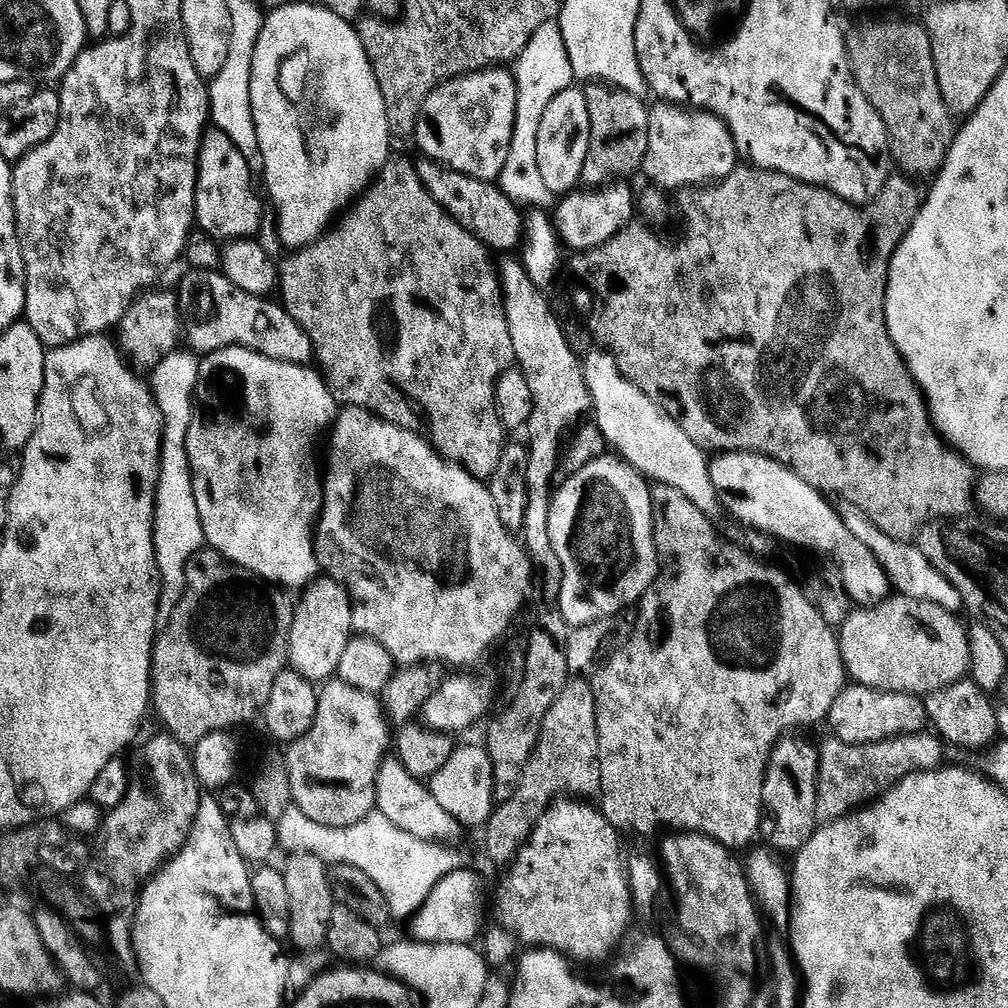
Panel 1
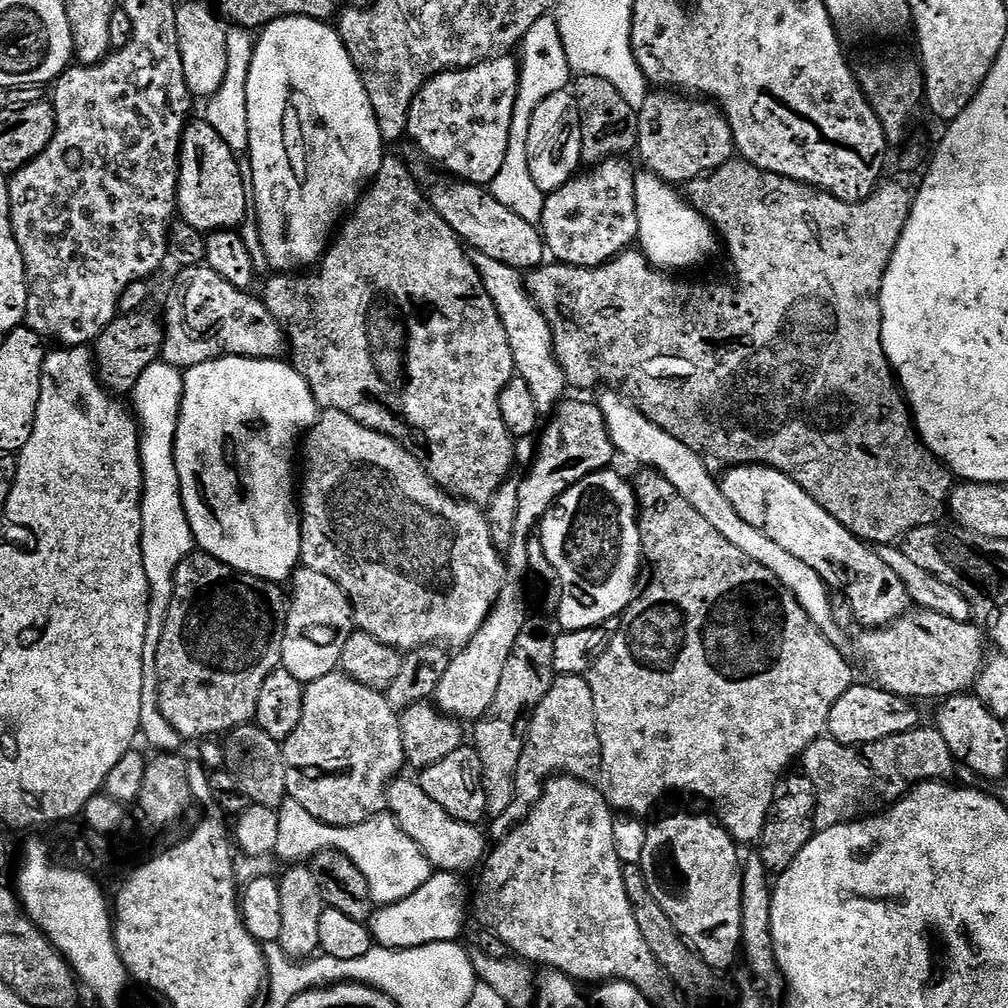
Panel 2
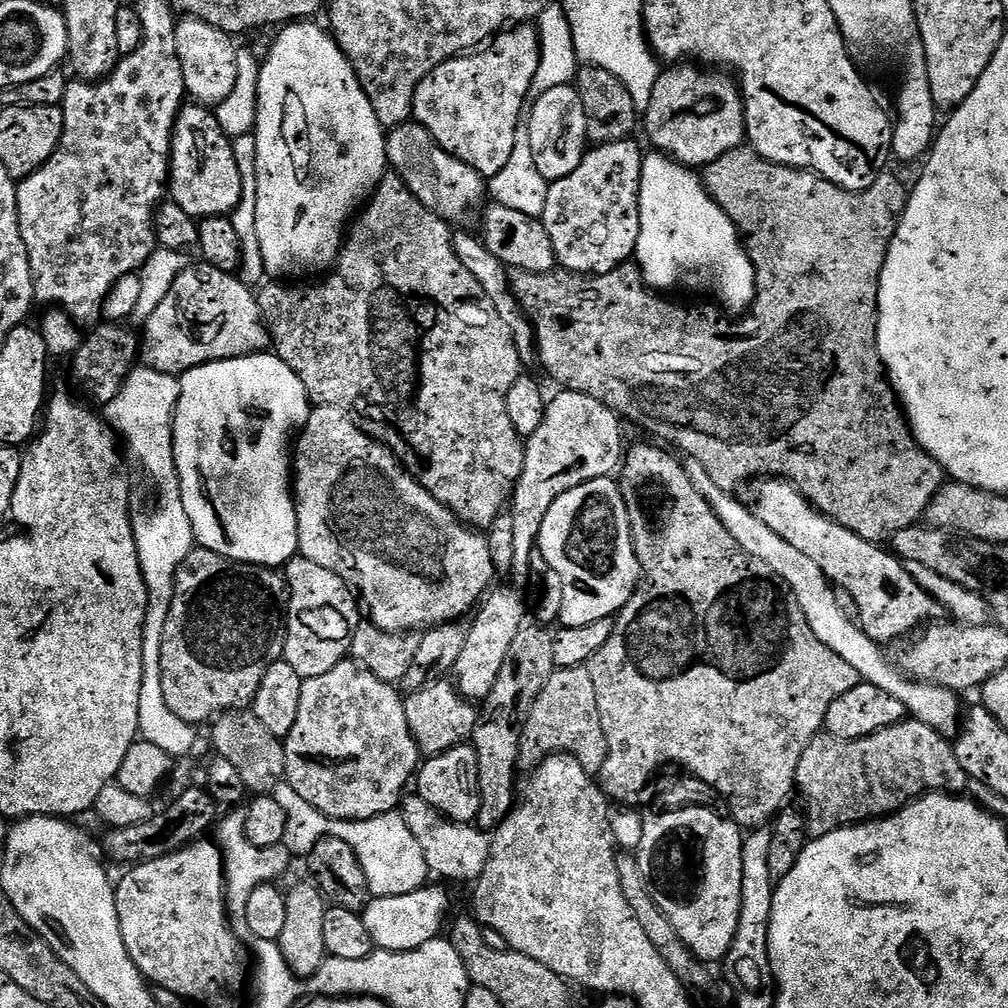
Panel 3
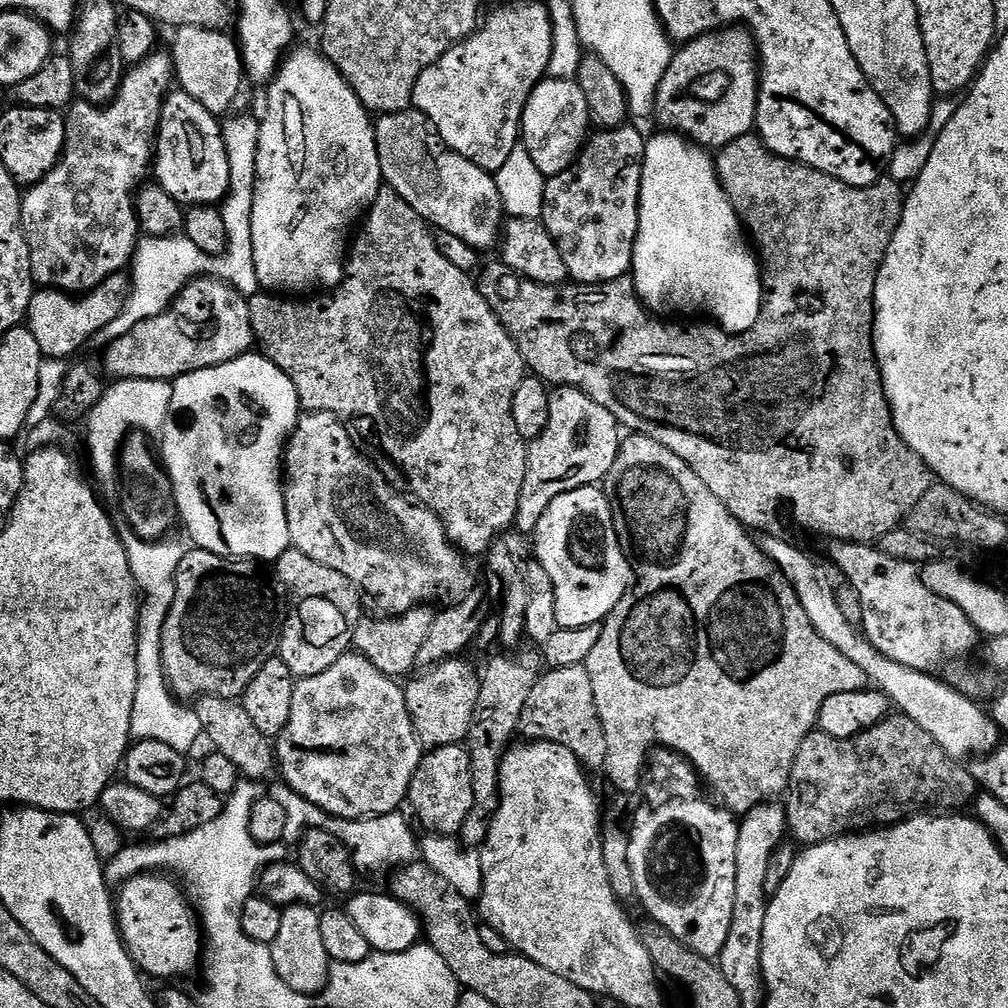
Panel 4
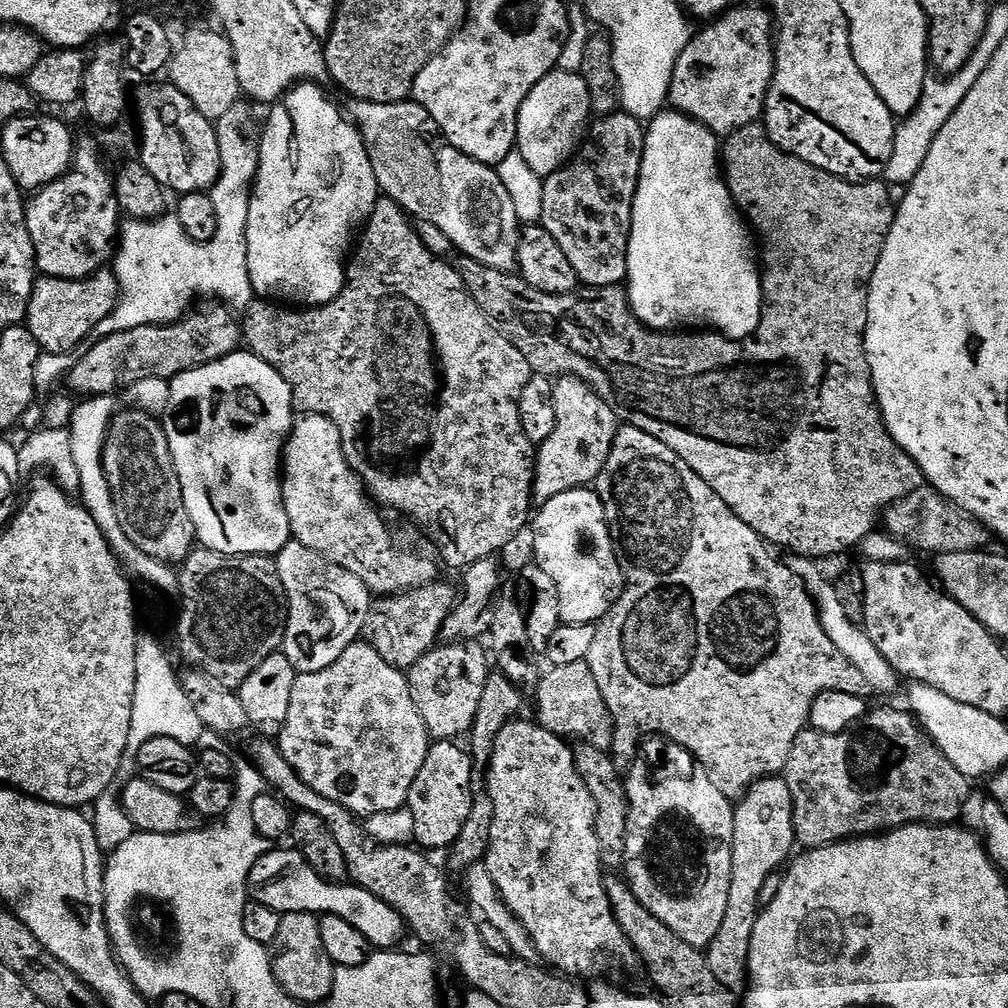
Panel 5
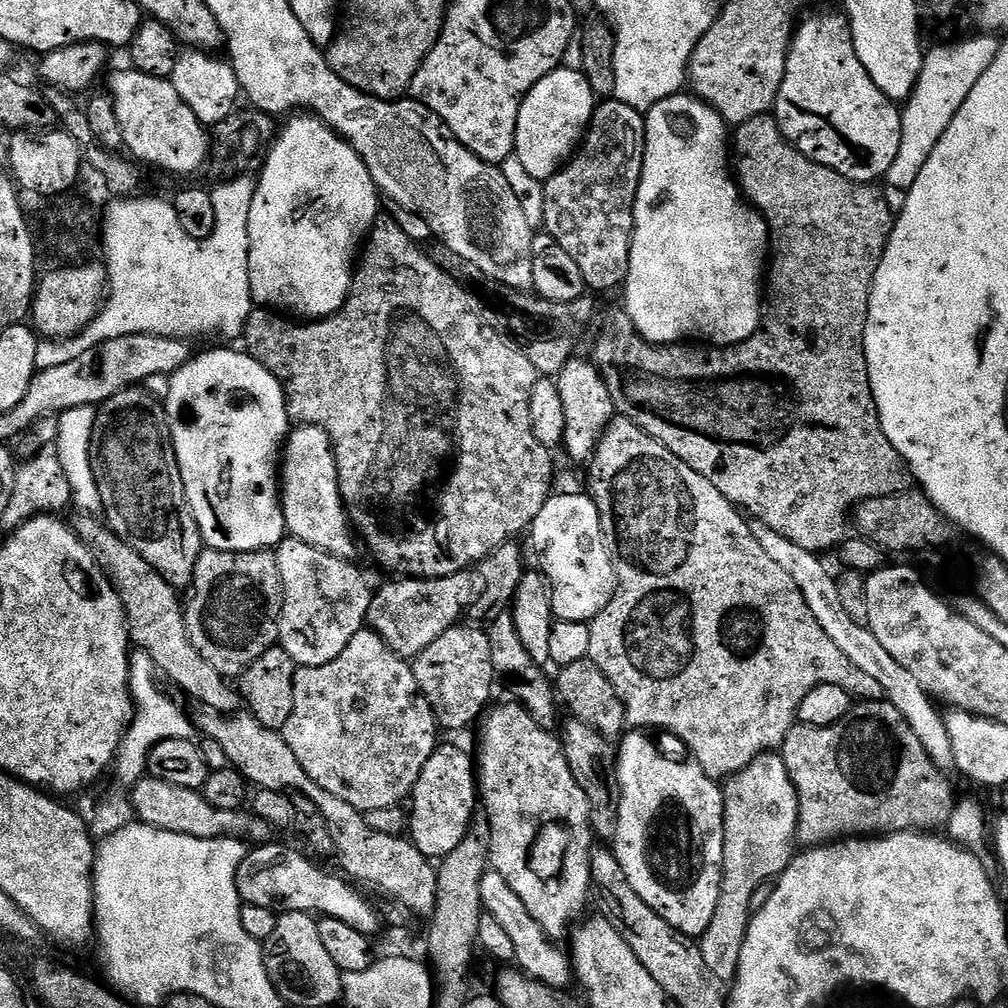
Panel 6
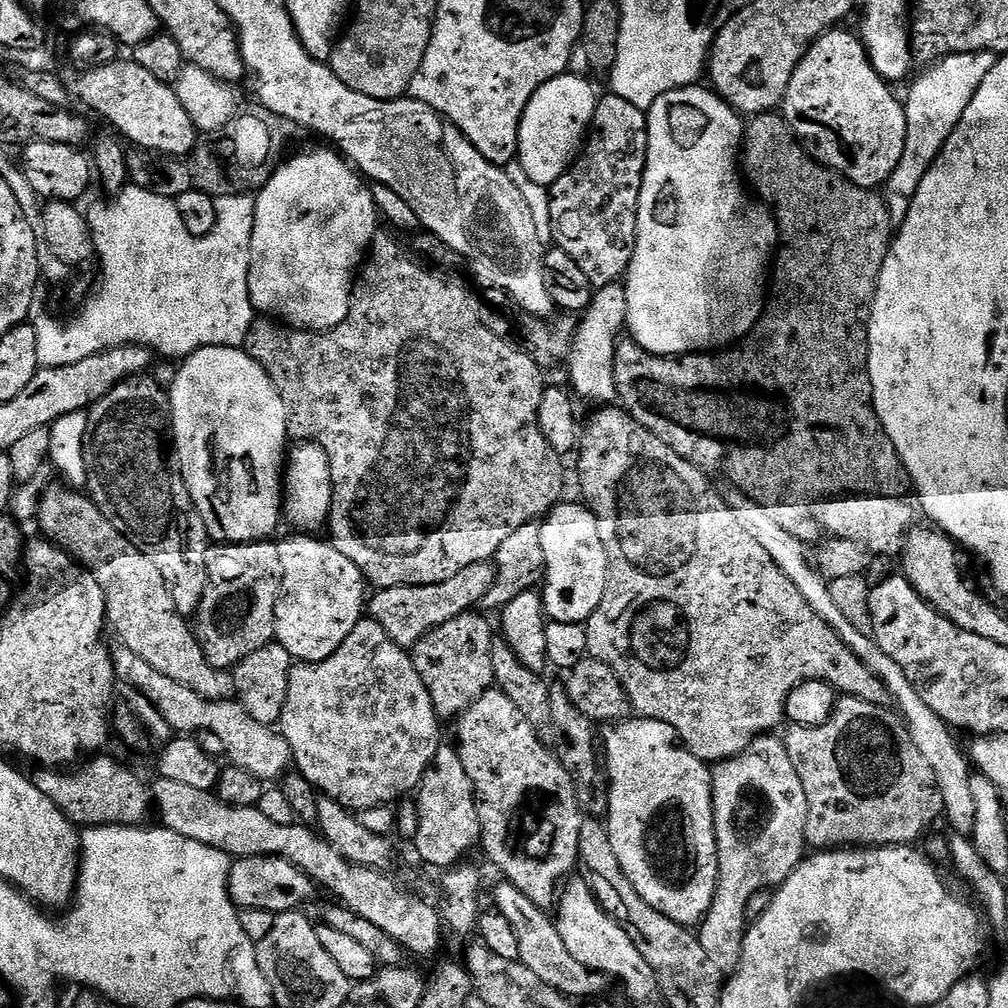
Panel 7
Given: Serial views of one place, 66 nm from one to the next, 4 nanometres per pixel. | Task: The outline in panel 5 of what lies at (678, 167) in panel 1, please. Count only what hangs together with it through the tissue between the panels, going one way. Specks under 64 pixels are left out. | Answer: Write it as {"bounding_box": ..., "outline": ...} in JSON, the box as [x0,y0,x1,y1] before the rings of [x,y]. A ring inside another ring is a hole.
{"bounding_box":[668,6,776,138],"outline":[[[733,6],[720,13],[704,28],[693,35],[691,42],[682,50],[674,66],[674,74],[668,91],[668,104],[675,111],[689,116],[699,124],[705,124],[717,137],[727,138],[734,130],[747,124],[757,123],[764,115],[764,103],[774,78],[776,54],[774,51],[774,20],[763,7],[739,8]]]}

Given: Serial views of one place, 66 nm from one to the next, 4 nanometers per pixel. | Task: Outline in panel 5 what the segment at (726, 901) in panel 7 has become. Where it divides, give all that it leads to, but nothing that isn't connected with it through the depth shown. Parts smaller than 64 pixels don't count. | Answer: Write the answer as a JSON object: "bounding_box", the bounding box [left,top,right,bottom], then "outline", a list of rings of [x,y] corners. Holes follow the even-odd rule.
{"bounding_box":[706,778,796,994],"outline":[[[769,778],[753,784],[748,795],[734,808],[730,898],[718,936],[706,950],[710,970],[714,978],[718,978],[722,986],[726,986],[726,990],[737,994],[745,991],[748,983],[750,938],[754,934],[758,915],[758,890],[762,882],[770,878],[770,874],[780,872],[789,863],[793,855],[792,848],[796,847],[792,795],[787,784],[780,778]]]}

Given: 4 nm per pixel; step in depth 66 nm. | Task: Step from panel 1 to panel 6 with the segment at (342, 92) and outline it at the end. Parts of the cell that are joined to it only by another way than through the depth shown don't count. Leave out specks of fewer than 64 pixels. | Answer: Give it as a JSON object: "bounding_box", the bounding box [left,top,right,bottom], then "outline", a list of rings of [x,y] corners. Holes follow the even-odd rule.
{"bounding_box":[248,114,381,322],"outline":[[[292,114],[279,129],[278,135],[271,141],[266,155],[263,157],[264,169],[256,180],[256,193],[254,202],[250,202],[250,254],[248,255],[248,269],[250,270],[250,290],[252,291],[253,305],[261,308],[279,310],[292,318],[299,318],[304,322],[313,320],[324,320],[328,316],[335,316],[340,307],[346,302],[348,292],[352,289],[352,278],[354,275],[354,265],[358,260],[358,253],[365,243],[366,237],[372,231],[372,223],[376,217],[381,215],[380,200],[381,193],[378,191],[374,178],[366,166],[366,162],[356,151],[354,146],[350,146],[347,140],[339,132],[324,123],[315,114]]]}

